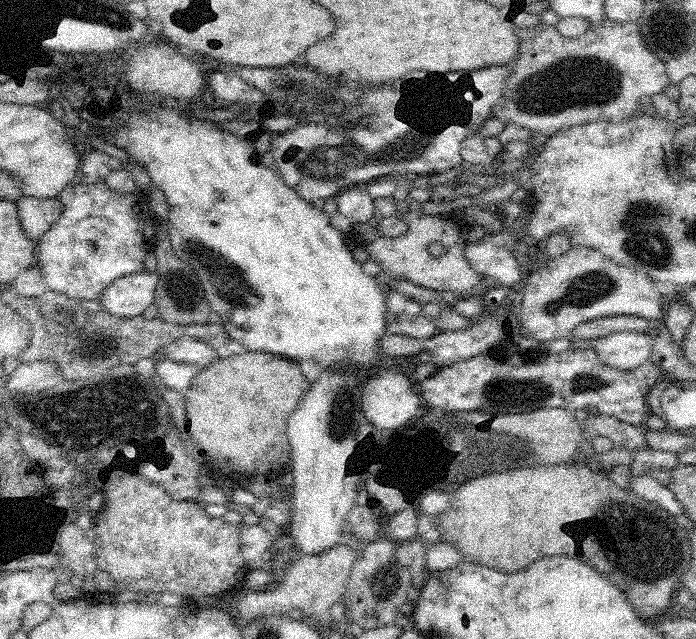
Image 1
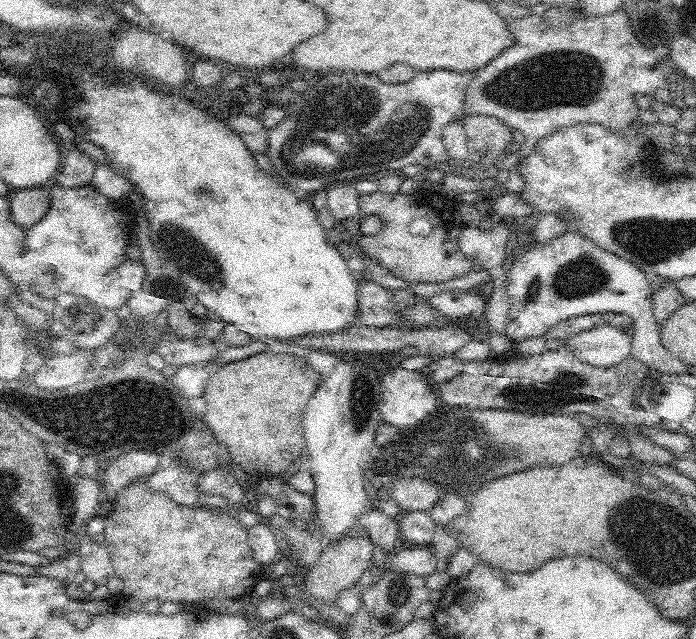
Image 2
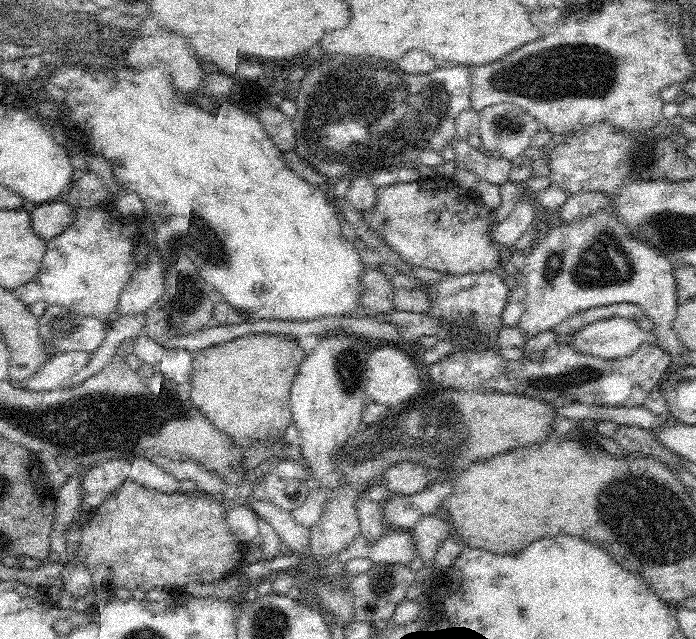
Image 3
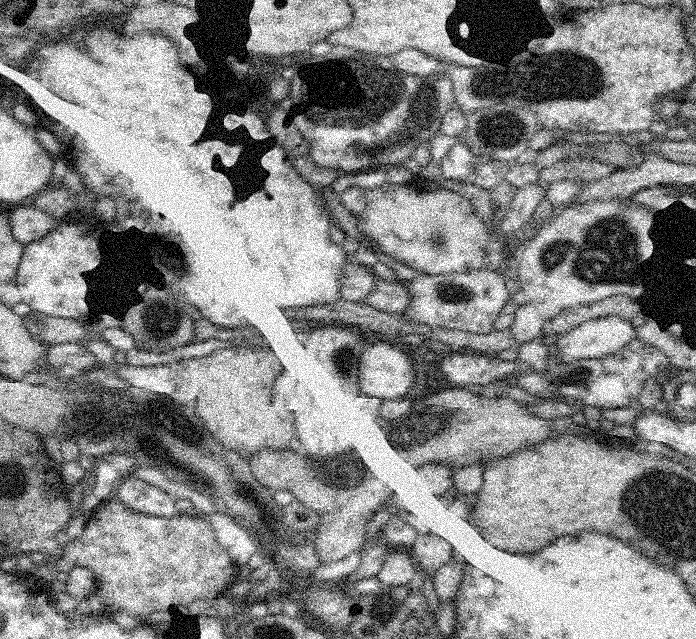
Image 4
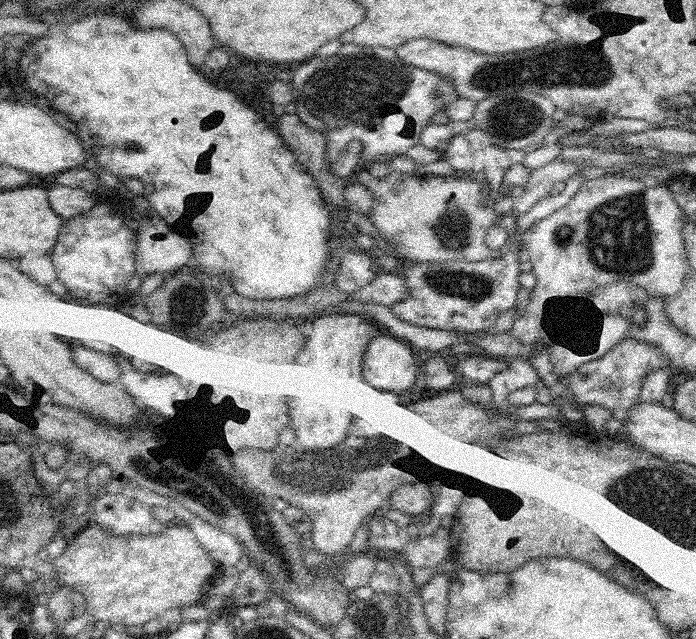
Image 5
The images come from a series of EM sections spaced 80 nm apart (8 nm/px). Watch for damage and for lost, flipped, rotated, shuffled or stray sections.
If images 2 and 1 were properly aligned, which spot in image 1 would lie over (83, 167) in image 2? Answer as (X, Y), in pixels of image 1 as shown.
(99, 171)

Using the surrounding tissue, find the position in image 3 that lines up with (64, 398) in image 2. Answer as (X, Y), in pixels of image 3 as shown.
(46, 406)

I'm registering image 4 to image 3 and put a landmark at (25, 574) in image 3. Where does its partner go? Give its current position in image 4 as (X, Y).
(31, 571)

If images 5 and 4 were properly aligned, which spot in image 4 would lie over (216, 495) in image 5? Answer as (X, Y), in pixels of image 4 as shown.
(226, 487)

